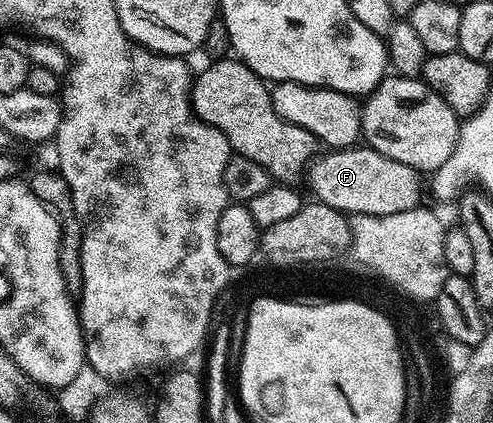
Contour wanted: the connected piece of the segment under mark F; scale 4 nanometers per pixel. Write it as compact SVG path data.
M352 147L350 149L336 149L324 152L318 156L309 167L309 178L311 177L311 189L315 192L316 202L328 205L337 210L338 213L352 215L385 216L396 215L398 212L409 212L418 209L425 193L425 181L419 170L409 167L405 163L397 163L397 159L389 159L370 147Z

